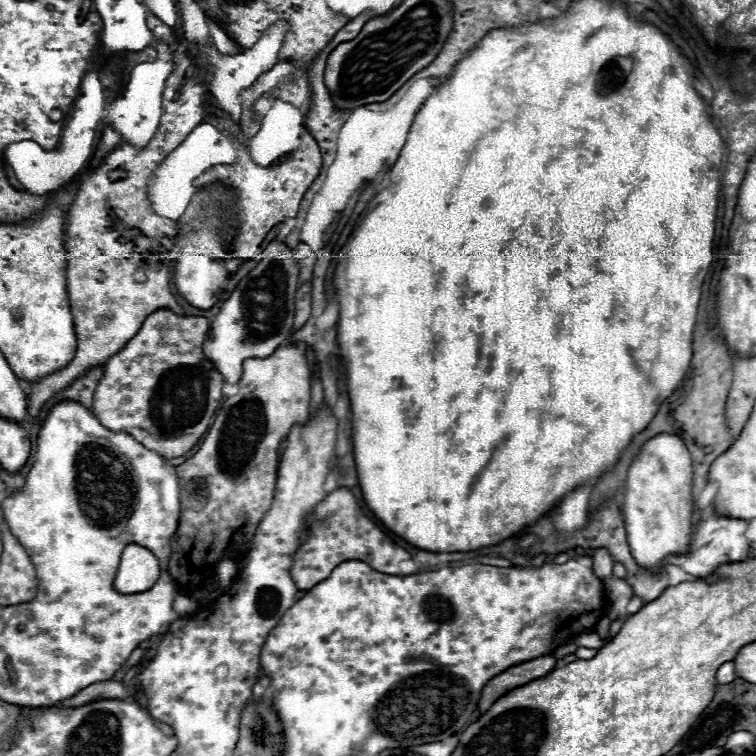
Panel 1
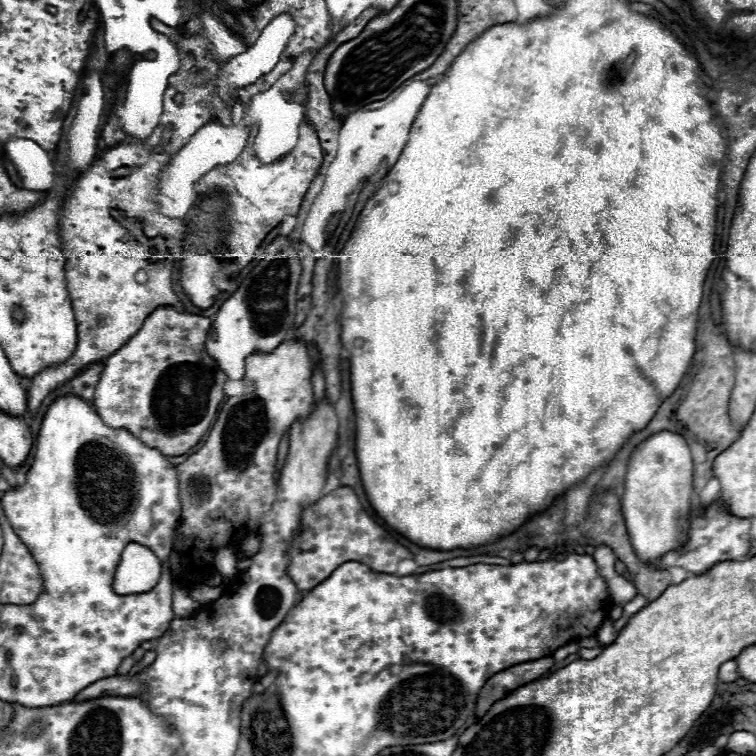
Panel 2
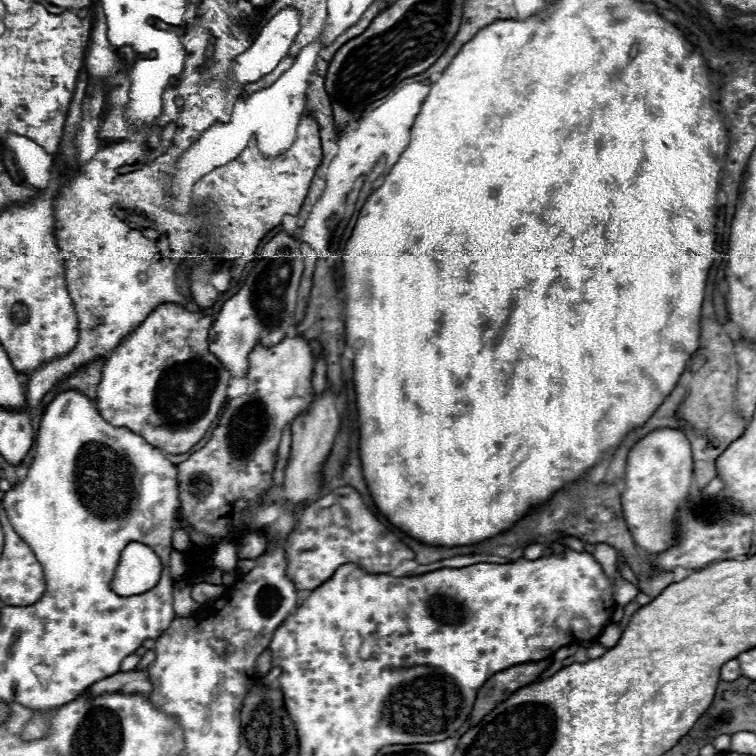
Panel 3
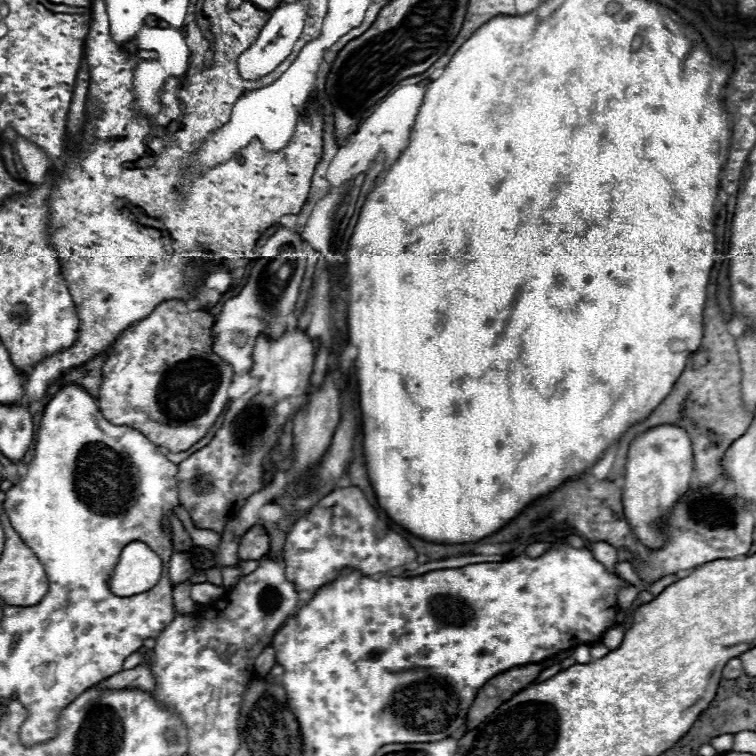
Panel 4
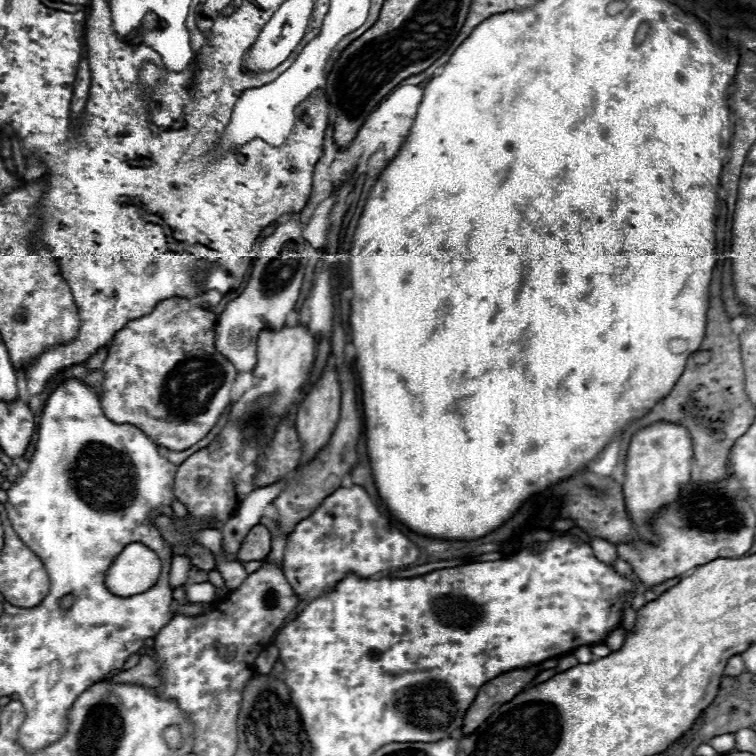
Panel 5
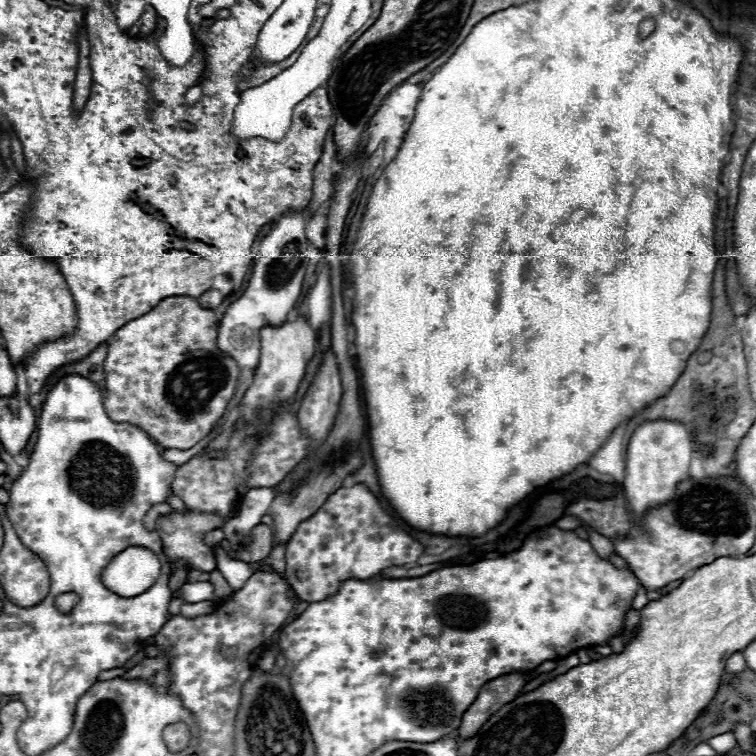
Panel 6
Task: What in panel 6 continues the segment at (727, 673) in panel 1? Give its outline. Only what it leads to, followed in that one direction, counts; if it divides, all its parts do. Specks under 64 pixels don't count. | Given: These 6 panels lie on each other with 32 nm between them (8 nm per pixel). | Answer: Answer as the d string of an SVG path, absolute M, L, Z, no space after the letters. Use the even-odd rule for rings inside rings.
M736 652L736 654L732 654L732 656L728 658L728 662L726 662L726 672L728 672L728 674L738 674L738 672L742 672L742 670L746 670L746 662L744 662L744 658L742 658L742 652Z

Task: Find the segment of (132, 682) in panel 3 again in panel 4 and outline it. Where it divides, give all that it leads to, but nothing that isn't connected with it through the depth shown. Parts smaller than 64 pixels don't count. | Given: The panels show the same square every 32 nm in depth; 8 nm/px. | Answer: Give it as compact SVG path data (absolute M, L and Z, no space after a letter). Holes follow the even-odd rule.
M140 664L132 670L122 670L102 682L96 684L100 690L104 688L140 688L144 692L154 690L154 676L150 672L150 664Z

